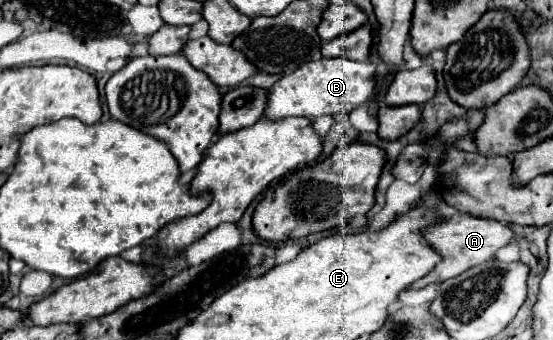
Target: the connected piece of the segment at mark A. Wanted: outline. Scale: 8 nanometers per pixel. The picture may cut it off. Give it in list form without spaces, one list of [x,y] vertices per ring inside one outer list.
[[[458,212],[450,220],[442,220],[442,222],[426,226],[422,230],[422,238],[426,240],[428,246],[432,246],[442,256],[442,262],[436,268],[432,268],[432,272],[428,272],[428,276],[424,276],[418,282],[414,282],[408,290],[416,290],[416,288],[422,288],[426,284],[434,284],[434,282],[444,282],[444,280],[456,278],[462,272],[466,272],[468,268],[474,268],[474,266],[478,266],[482,262],[492,260],[494,254],[498,252],[498,248],[502,248],[502,246],[512,242],[514,234],[510,232],[508,224],[486,220],[486,218],[474,218],[470,214],[460,214]]]

